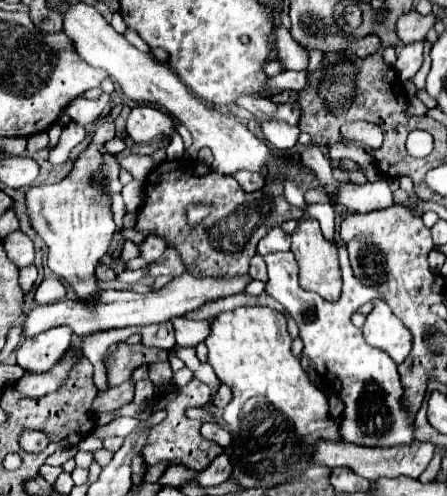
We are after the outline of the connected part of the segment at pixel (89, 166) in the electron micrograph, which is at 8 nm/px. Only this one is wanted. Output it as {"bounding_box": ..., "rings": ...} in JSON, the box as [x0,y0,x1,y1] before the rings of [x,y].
{"bounding_box":[26,122,116,300],"rings":[[[104,122],[88,144],[88,148],[74,160],[72,170],[54,186],[32,186],[26,190],[26,206],[34,230],[42,236],[48,246],[48,266],[50,270],[72,284],[80,300],[88,300],[96,294],[94,268],[102,256],[108,254],[108,244],[114,232],[112,220],[112,198],[106,192],[106,186],[96,180],[98,174],[108,174],[106,156],[100,148],[116,136],[114,124]]]}

